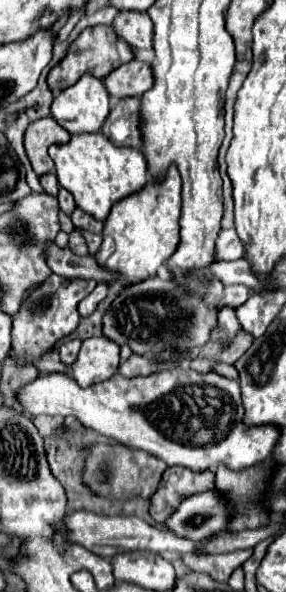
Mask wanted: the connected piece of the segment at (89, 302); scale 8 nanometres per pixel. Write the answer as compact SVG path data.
M100 282L80 304L78 304L78 312L80 312L80 316L88 316L88 314L92 314L92 310L96 310L96 304L108 294L108 290L110 290L110 284L108 282Z

